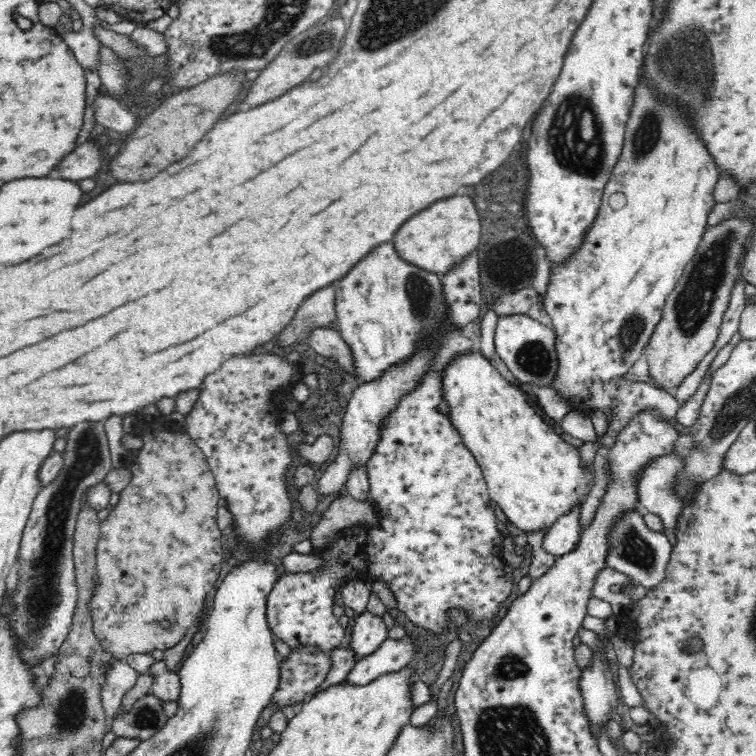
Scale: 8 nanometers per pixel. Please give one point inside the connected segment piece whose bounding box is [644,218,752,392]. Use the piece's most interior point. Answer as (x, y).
(692, 314)

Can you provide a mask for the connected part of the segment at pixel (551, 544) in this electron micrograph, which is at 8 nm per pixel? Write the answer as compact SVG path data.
M574 507L555 522L555 525L544 536L546 551L560 557L578 548L580 538L582 538L578 514L580 514L580 507Z

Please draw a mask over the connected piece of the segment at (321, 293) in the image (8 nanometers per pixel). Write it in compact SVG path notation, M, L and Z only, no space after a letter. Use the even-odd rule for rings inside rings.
M330 284L304 300L292 322L281 331L278 346L292 347L296 340L304 341L317 326L328 326L336 317L335 288Z

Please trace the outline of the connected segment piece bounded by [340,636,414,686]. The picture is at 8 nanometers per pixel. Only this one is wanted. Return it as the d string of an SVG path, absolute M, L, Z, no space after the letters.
M387 638L376 652L356 661L346 679L340 685L364 686L380 676L396 674L408 666L414 656L414 646L410 638L401 640Z

